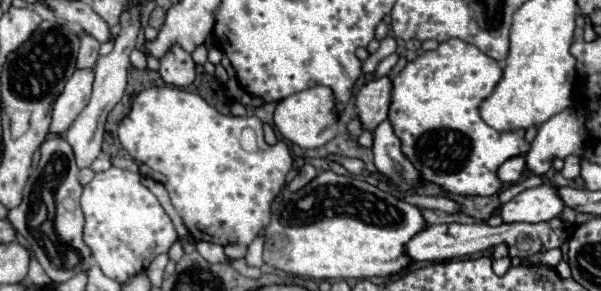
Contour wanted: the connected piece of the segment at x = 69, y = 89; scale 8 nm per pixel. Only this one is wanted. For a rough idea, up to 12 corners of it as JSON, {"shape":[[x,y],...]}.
{"shape":[[76,70],[52,108],[52,134],[64,134],[88,104],[92,70]]}

